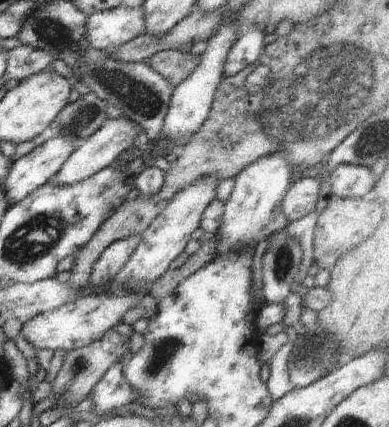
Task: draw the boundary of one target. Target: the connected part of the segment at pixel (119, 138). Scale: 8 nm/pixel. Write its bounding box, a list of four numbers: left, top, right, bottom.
[50,117,140,185]

